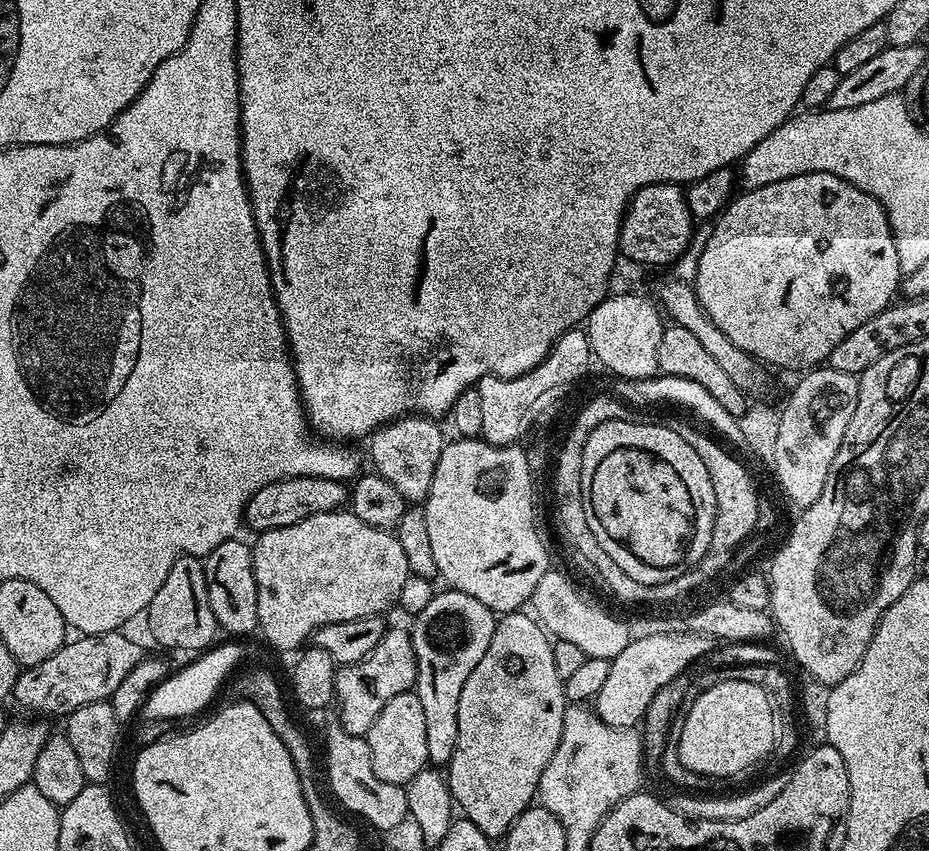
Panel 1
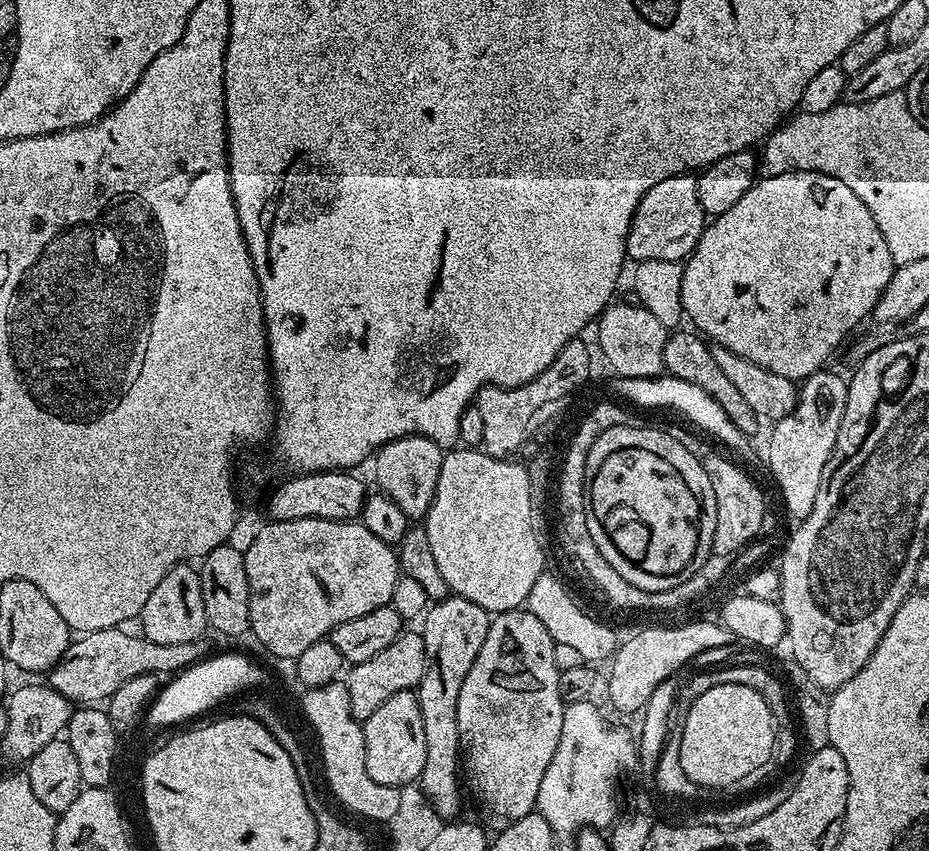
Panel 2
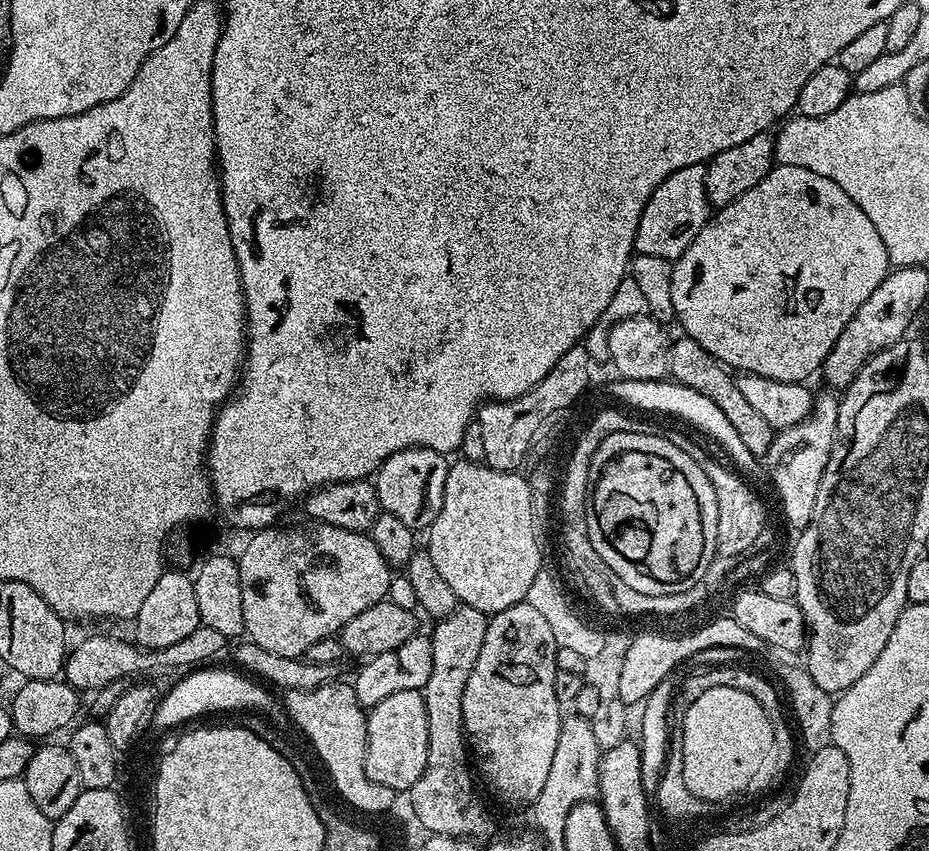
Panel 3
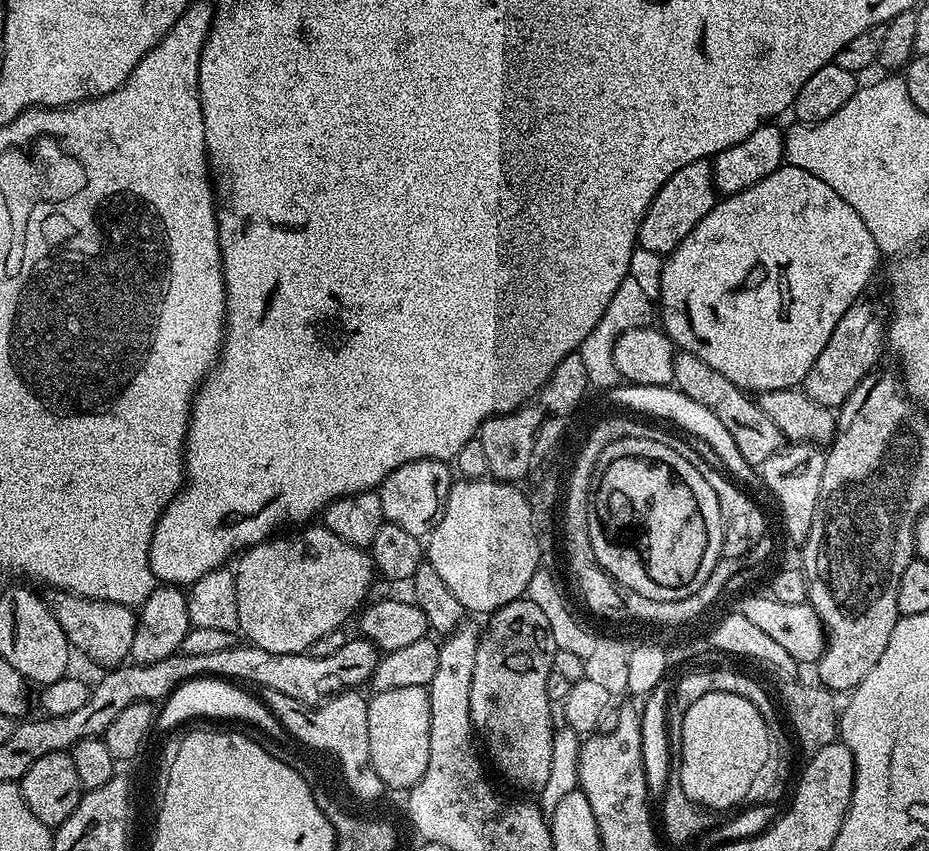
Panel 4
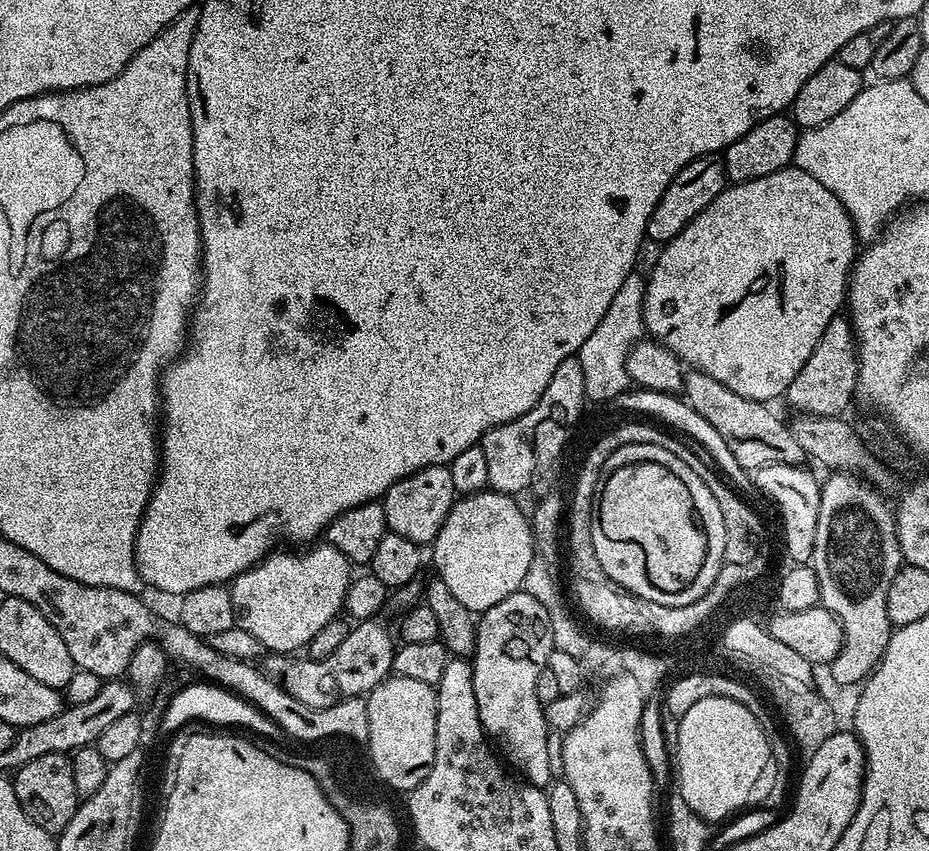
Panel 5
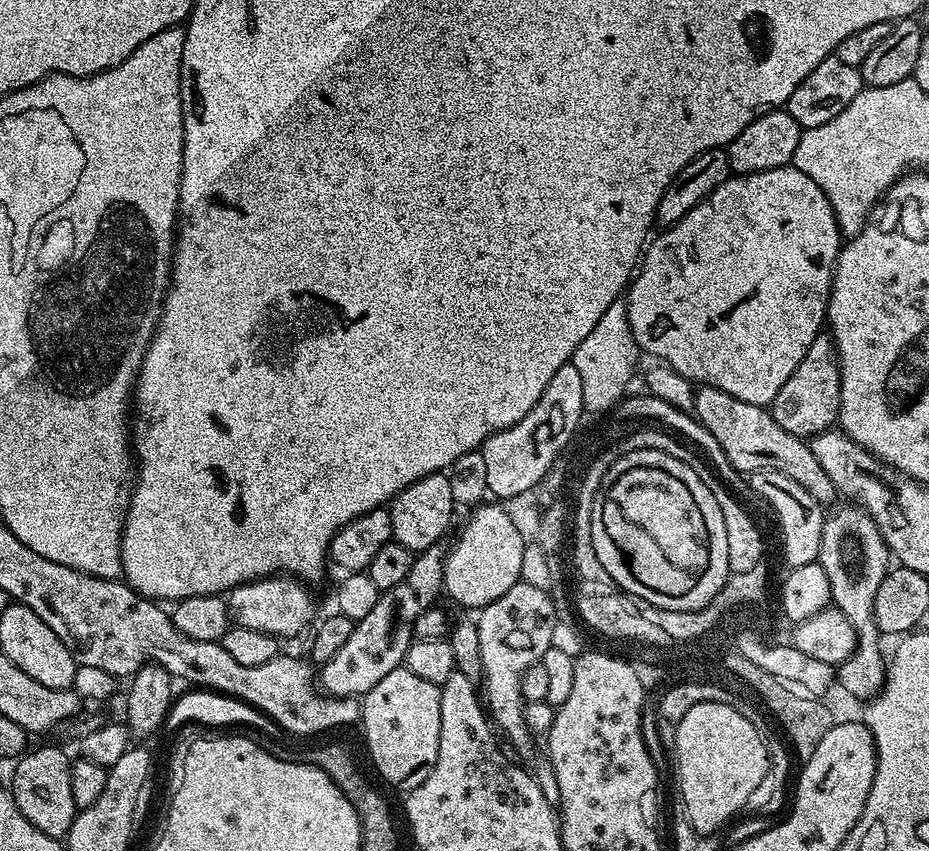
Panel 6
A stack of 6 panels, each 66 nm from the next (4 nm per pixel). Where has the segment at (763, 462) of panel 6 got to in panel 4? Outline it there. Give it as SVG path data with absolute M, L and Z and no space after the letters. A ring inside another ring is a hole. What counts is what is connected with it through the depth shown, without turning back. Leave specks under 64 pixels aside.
M677 351L672 384L682 394L686 394L687 398L708 407L718 416L719 421L734 438L739 453L753 466L766 462L766 458L785 447L784 435L778 430L778 426L774 426L774 422L770 422L770 418L766 418L766 414L762 414L759 403L751 395L736 388L734 382L730 382L730 378L718 374L718 370L712 369L711 366L706 366L702 358L689 352Z

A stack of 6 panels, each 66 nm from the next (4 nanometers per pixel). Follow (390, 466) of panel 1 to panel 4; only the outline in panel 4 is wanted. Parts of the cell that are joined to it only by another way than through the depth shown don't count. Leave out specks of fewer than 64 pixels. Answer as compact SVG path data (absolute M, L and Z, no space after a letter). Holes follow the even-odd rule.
M415 460L414 462L406 462L402 466L398 466L398 470L391 472L378 489L385 521L398 526L402 530L407 530L410 534L427 538L434 530L434 526L438 526L438 522L442 518L444 503L453 483L453 469L443 460Z

